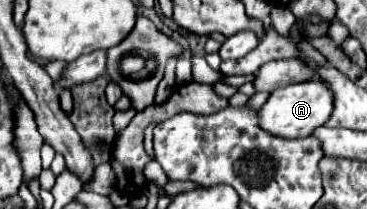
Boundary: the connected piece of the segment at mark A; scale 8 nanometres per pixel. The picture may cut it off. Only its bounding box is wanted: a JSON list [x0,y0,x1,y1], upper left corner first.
[260,79,334,139]

